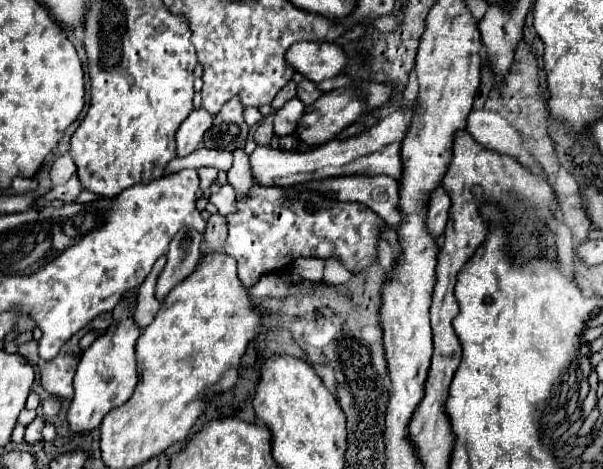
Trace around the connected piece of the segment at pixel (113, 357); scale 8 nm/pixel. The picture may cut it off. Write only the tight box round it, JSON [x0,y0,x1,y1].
[67,293,141,433]

